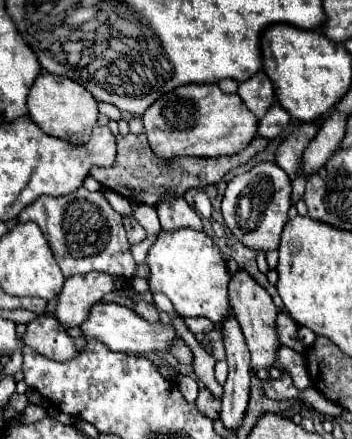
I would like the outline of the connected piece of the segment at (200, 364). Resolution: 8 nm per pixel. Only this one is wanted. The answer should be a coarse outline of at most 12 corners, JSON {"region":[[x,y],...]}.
{"region":[[183,321],[172,322],[193,352],[193,369],[214,396],[223,387],[214,376],[216,360],[203,349]]}

